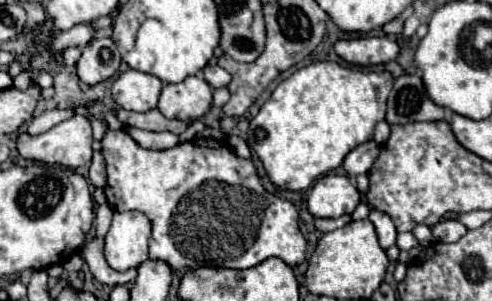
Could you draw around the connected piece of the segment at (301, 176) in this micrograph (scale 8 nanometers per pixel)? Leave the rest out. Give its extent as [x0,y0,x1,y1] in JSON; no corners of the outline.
[247,62,393,190]

